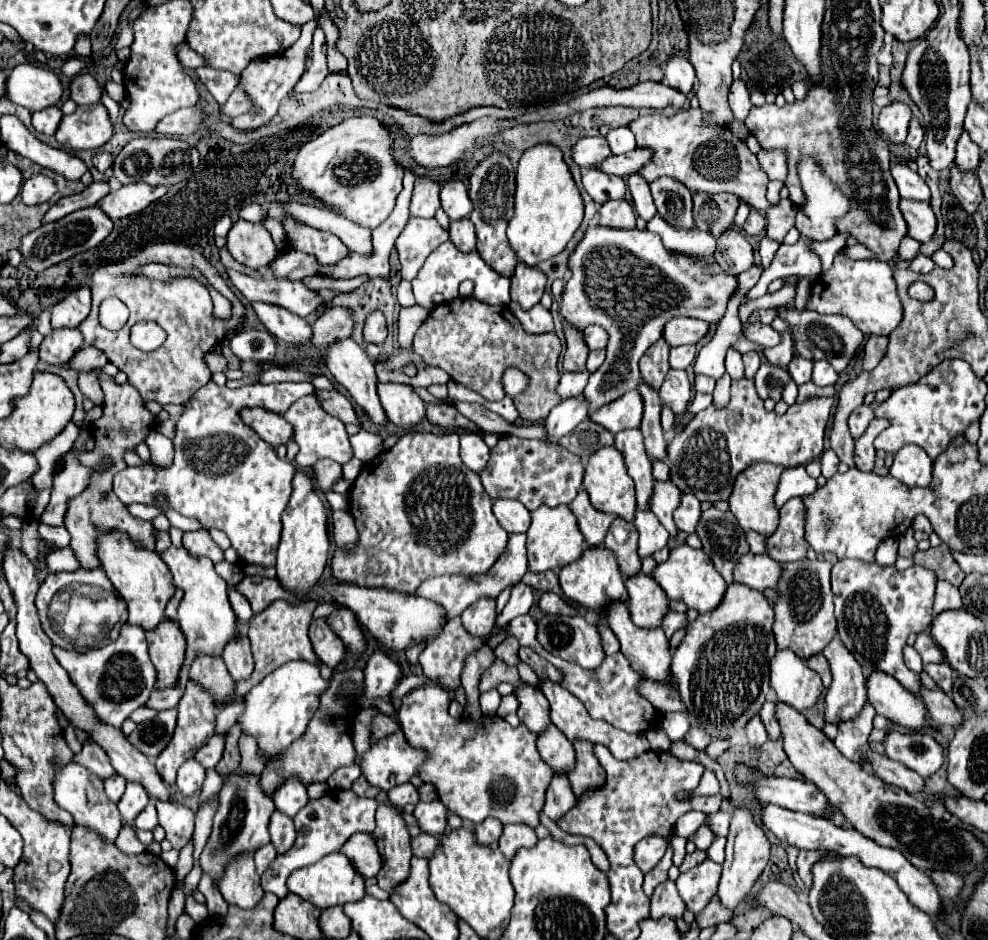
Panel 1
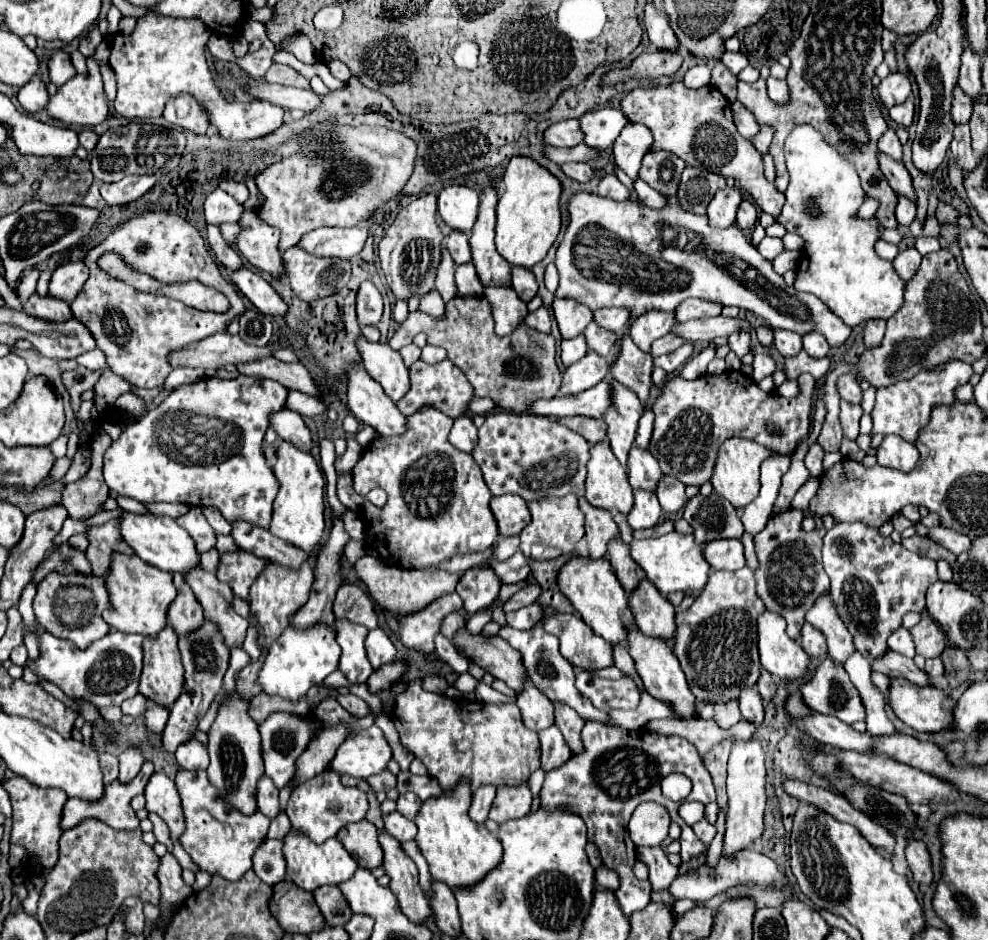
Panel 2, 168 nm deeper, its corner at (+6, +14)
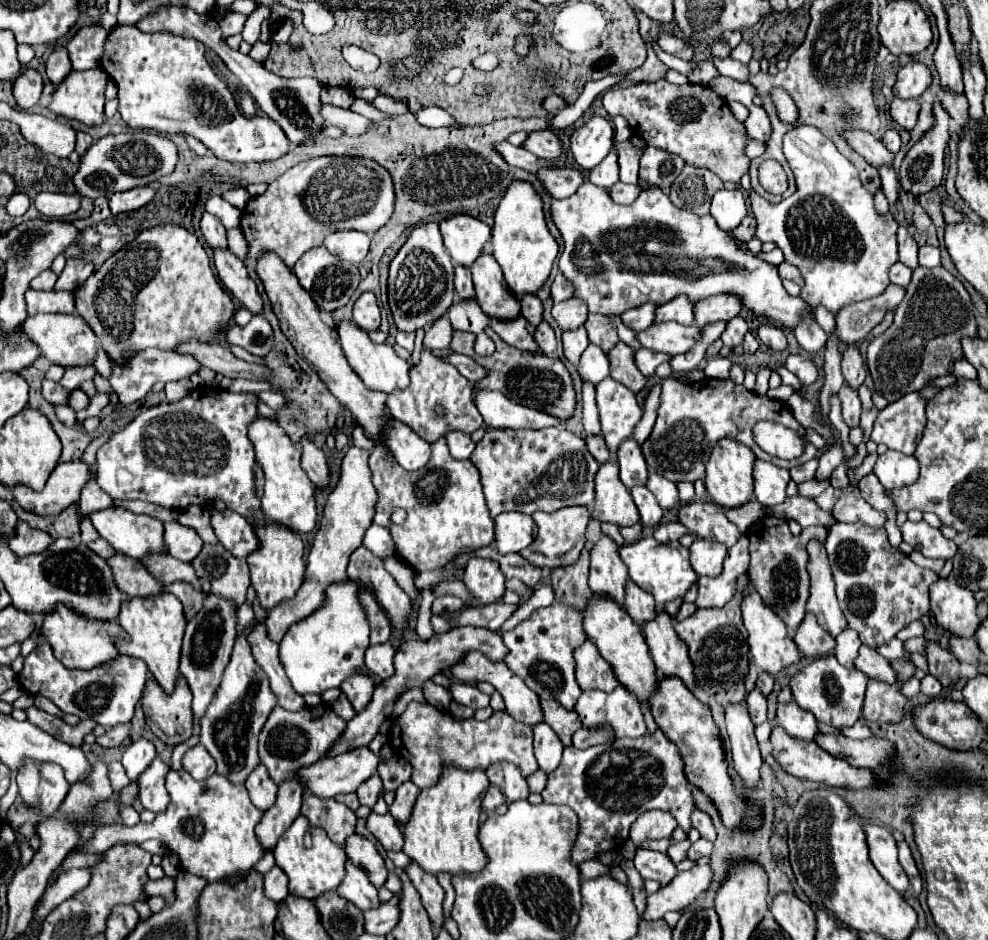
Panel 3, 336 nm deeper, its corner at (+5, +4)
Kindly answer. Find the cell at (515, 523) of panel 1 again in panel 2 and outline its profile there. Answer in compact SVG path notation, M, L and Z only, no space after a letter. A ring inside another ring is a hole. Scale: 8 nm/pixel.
M501 495L491 499L491 511L497 519L499 533L503 537L519 535L525 525L529 525L527 503L517 495Z

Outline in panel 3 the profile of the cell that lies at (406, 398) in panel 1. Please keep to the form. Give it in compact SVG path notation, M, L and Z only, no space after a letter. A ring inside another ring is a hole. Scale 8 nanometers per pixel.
M344 321L338 325L338 337L340 337L340 345L342 351L350 363L350 367L360 375L360 379L364 381L364 385L372 391L382 391L386 395L390 395L392 391L402 391L406 389L406 385L410 385L410 377L408 377L408 363L404 359L400 359L394 349L390 345L376 345L368 339L366 331L360 331L356 327L356 323L352 321Z

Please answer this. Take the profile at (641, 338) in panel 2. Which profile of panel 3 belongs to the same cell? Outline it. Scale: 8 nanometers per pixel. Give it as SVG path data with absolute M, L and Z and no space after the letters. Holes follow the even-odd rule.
M680 295L678 299L672 299L670 303L664 303L656 309L654 323L666 323L666 321L678 321L682 325L694 325L694 313L692 313L690 299L686 295Z

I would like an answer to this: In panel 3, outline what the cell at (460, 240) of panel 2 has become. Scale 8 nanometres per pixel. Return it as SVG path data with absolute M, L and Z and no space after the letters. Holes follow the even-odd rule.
M456 265L454 269L454 287L458 291L458 295L462 299L468 299L468 297L474 297L474 287L472 287L472 275L470 275L470 269L462 267L462 265Z

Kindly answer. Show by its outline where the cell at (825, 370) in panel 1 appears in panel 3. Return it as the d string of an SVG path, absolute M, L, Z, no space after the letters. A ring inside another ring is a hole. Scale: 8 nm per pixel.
M806 319L806 323L800 323L796 329L794 329L794 335L800 343L800 347L808 353L816 353L820 349L824 349L828 337L826 333L822 331L822 327L816 323L816 319Z

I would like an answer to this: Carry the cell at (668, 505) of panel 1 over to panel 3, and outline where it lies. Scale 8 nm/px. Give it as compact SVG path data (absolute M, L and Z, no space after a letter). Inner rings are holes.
M632 437L618 449L616 461L620 465L620 479L628 489L644 485L648 481L646 461L642 459L640 445Z

